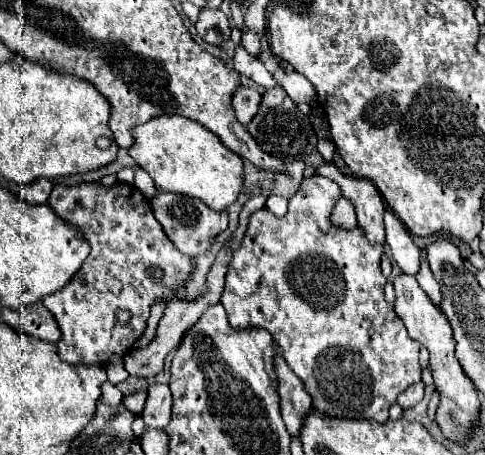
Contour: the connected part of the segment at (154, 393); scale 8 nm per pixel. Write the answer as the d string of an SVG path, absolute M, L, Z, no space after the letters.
M159 383L149 385L147 403L141 413L145 425L155 429L165 429L171 415L171 401L173 401L173 395L169 391L169 385L159 385Z

